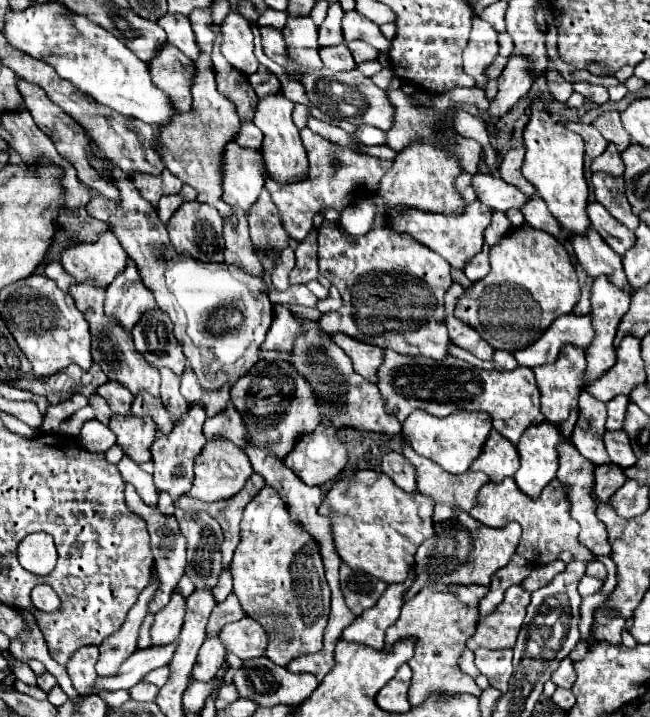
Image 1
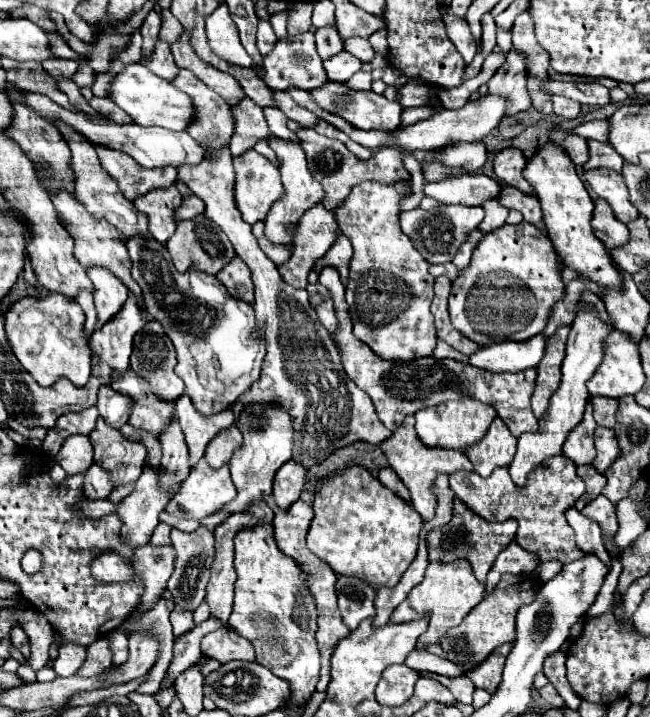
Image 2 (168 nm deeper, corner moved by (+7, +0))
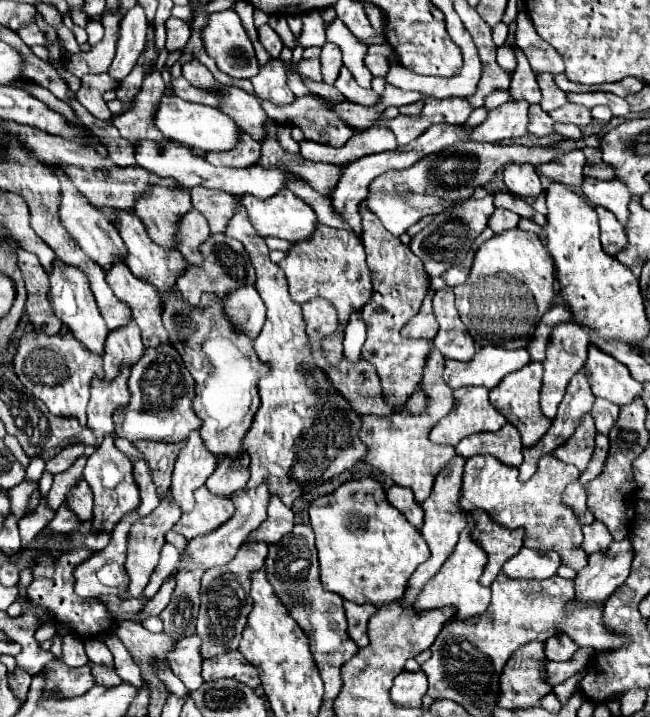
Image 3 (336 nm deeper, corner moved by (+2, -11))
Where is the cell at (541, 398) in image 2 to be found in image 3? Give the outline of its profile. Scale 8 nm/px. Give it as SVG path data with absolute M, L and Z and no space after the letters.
M568 321L568 323L558 323L558 327L554 327L554 331L550 335L548 351L546 351L544 383L542 383L542 395L540 395L540 409L542 409L542 415L544 417L554 419L556 409L558 409L558 405L560 405L560 401L564 397L564 391L568 387L568 381L586 363L586 351L588 351L588 345L590 343L592 343L590 333L584 327L580 327L578 323Z

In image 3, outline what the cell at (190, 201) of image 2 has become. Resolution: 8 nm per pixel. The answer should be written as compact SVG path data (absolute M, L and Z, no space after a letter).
M194 187L190 189L192 193L192 205L198 209L210 225L212 233L224 233L226 219L234 213L234 197L216 189L206 189L206 187Z

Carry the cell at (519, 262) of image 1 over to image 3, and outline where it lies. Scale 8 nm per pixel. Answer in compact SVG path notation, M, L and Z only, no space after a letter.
M520 229L504 231L500 235L494 235L476 251L468 281L464 285L454 287L454 293L460 319L472 333L508 333L528 337L534 333L540 317L552 307L552 299L556 295L554 259L550 257L548 249L542 245L536 233L526 233Z

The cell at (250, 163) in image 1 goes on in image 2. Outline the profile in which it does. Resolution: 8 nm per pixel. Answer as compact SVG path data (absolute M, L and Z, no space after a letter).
M255 150L233 158L233 164L237 174L235 198L243 220L249 224L265 220L273 202L281 198L281 192L285 192L281 174Z

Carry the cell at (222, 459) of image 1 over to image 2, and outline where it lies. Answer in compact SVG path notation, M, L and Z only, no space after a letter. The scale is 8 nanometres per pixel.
M205 458L189 472L187 480L183 482L179 494L169 500L167 512L181 518L201 520L221 506L225 506L235 496L235 488L229 476L229 468L223 466L213 470Z

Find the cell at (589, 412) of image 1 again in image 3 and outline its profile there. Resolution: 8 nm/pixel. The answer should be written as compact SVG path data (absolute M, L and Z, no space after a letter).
M586 415L586 419L582 419L582 427L578 427L578 431L574 431L574 435L562 447L558 447L558 451L554 451L552 455L584 471L594 453L594 437L596 437L594 419L592 415Z

